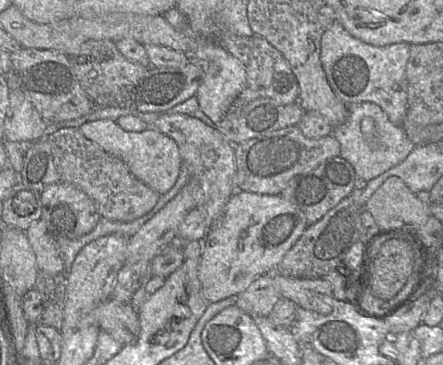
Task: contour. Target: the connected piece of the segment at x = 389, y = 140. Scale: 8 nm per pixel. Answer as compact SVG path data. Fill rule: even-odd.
M368 101L347 105L349 111L348 120L341 126L334 128L331 134L340 143L339 155L353 166L358 180L369 181L398 165L416 146L403 127L393 124L379 105ZM365 117L371 117L375 121L379 133L377 145L369 145L362 134L361 121Z

